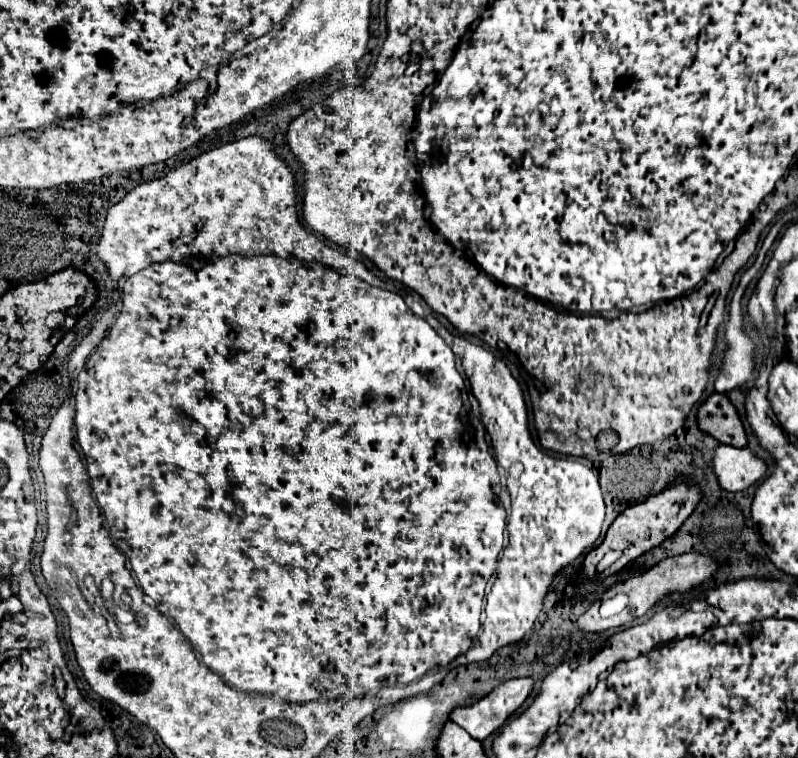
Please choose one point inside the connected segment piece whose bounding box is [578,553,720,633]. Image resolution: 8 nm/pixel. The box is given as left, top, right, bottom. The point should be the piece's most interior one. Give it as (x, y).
(680, 573)

